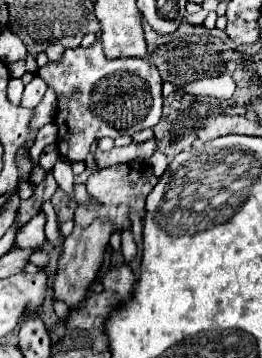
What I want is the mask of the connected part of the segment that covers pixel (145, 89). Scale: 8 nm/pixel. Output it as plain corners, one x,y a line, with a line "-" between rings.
101,39
89,47
67,49
61,63
47,63
39,69
39,77
59,95
55,125
59,127
57,149
65,161
81,161
87,157
95,139
111,135
133,135
141,129
155,127
161,119
161,75
151,61
139,57
107,59

